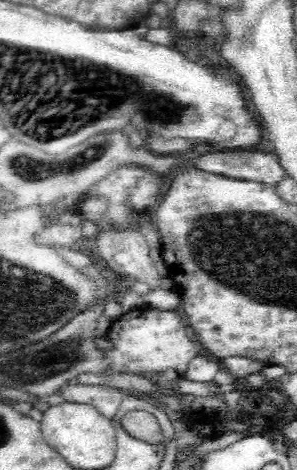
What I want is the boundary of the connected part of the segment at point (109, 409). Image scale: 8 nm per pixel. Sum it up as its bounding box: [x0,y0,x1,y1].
[60,384,124,419]

